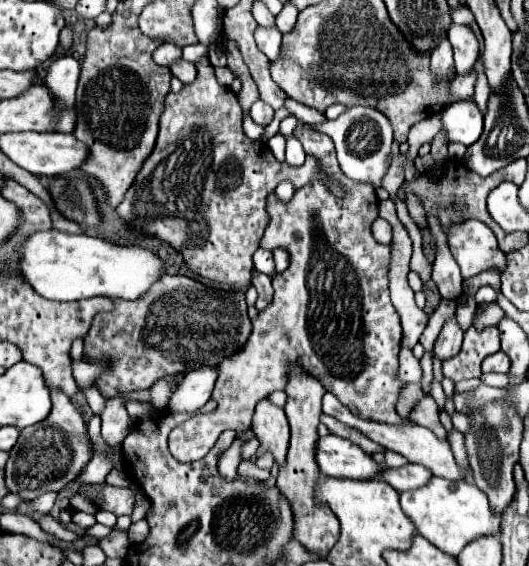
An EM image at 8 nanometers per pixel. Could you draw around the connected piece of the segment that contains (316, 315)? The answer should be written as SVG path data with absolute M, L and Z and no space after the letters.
M303 132L299 136L299 142L303 144L305 154L313 156L319 162L319 178L327 176L329 180L339 182L345 194L341 198L335 196L329 186L317 178L311 184L299 188L287 204L281 204L275 194L269 196L267 212L271 216L271 222L261 240L261 248L285 248L291 256L291 264L285 272L273 278L273 302L263 312L259 312L257 320L253 320L253 332L245 348L221 362L213 390L213 400L217 400L219 408L213 414L195 414L169 434L169 452L179 462L201 460L215 446L223 430L235 430L241 434L243 430L251 428L255 404L267 394L283 390L287 386L285 382L289 378L289 368L295 364L313 378L317 378L325 386L325 390L335 394L337 400L345 404L355 416L385 424L409 422L409 418L401 418L395 412L395 400L399 396L399 390L403 388L403 384L395 380L395 372L399 366L397 356L401 346L401 322L389 298L387 272L391 262L391 248L387 244L379 244L371 234L371 224L377 218L375 190L365 184L353 184L341 174L333 150L333 140L329 136Z

